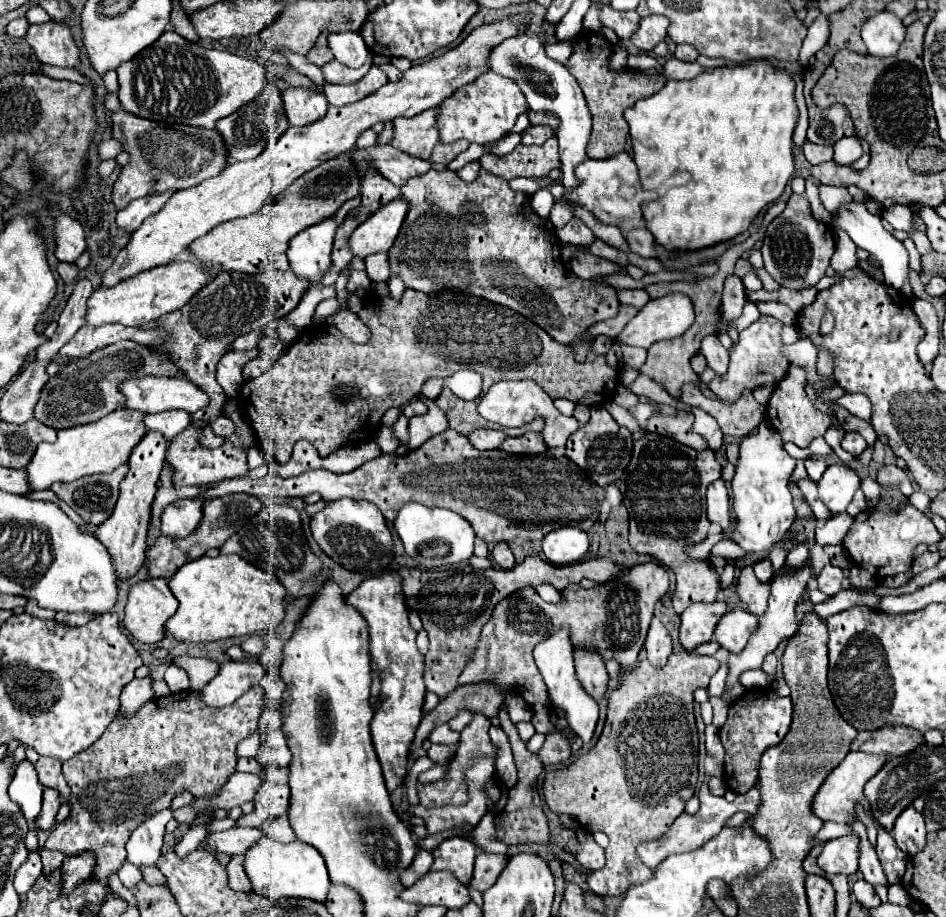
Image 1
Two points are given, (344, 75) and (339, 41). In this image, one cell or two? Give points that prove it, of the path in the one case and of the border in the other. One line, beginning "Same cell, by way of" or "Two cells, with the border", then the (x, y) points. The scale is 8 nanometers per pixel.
Two cells, with the border (334, 59), (350, 68), (356, 69), (364, 65), (370, 52)

